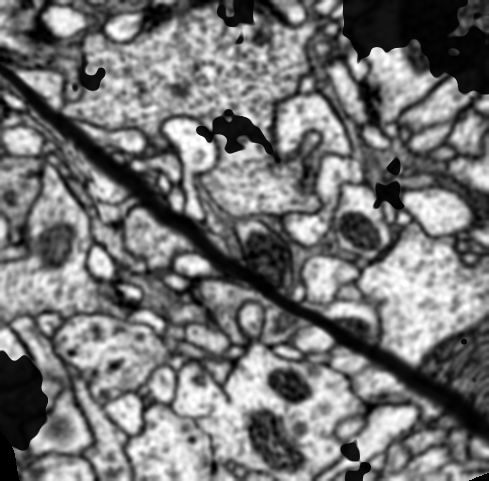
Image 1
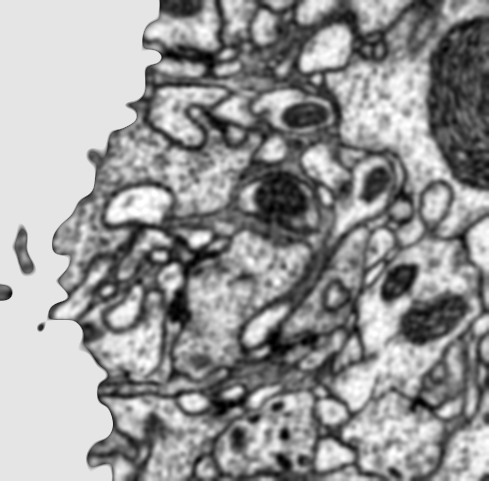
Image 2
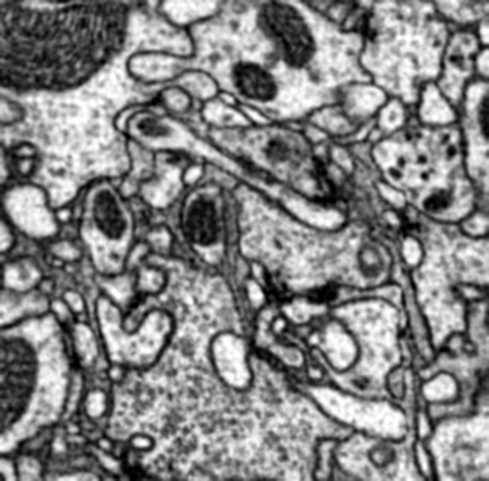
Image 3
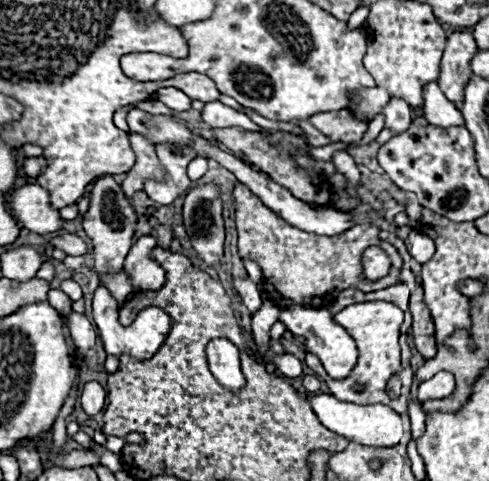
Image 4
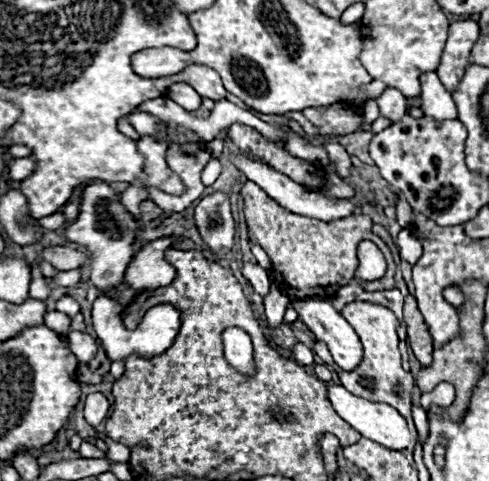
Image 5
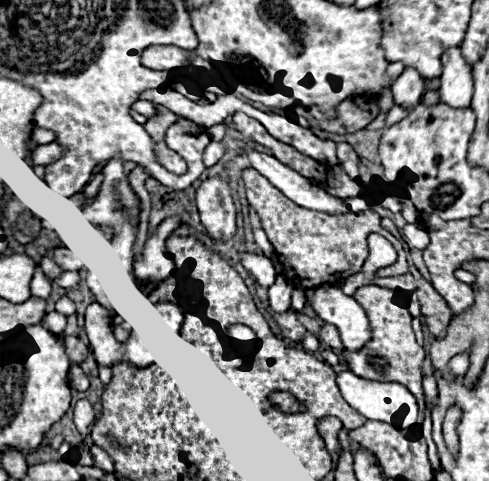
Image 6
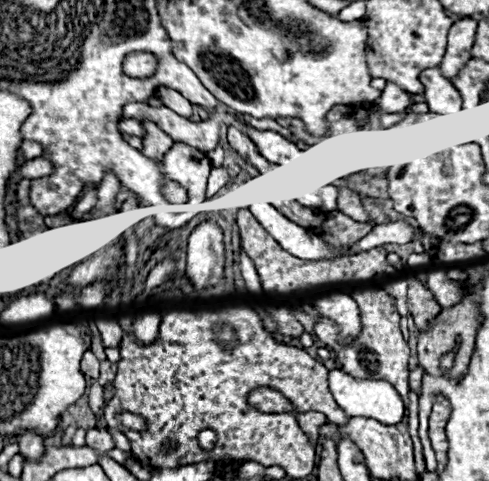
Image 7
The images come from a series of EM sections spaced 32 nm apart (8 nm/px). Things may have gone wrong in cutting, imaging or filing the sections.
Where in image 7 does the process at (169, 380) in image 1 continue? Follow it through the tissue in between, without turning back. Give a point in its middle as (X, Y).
(394, 101)

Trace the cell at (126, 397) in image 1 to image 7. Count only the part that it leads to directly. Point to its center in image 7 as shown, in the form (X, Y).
(443, 100)

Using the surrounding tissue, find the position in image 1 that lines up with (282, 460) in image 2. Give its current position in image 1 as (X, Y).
(94, 377)

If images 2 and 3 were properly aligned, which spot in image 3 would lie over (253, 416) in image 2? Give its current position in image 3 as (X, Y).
(410, 194)

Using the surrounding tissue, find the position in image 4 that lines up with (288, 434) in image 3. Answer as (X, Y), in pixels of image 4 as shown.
(284, 444)

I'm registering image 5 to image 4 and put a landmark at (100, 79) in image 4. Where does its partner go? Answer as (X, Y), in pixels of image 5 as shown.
(106, 82)

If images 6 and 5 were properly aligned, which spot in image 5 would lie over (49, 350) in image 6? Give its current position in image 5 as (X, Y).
(54, 350)

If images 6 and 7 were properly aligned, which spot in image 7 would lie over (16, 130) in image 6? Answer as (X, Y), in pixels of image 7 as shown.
(1, 143)

